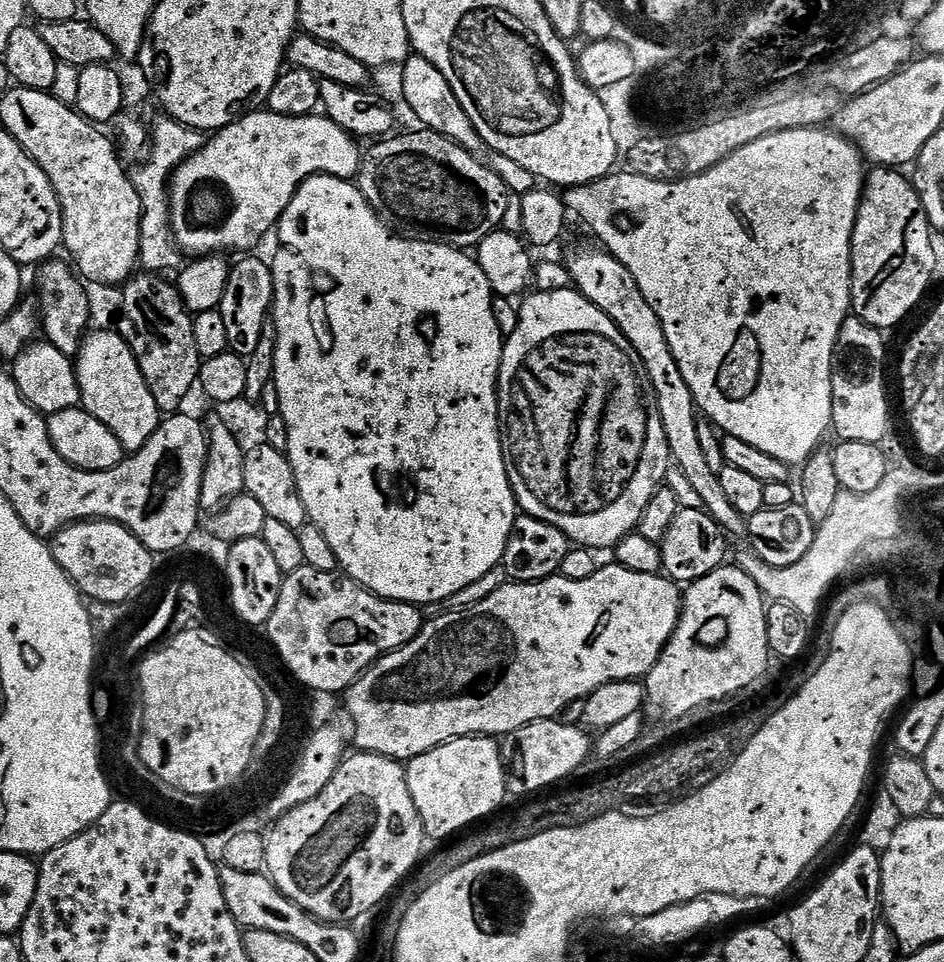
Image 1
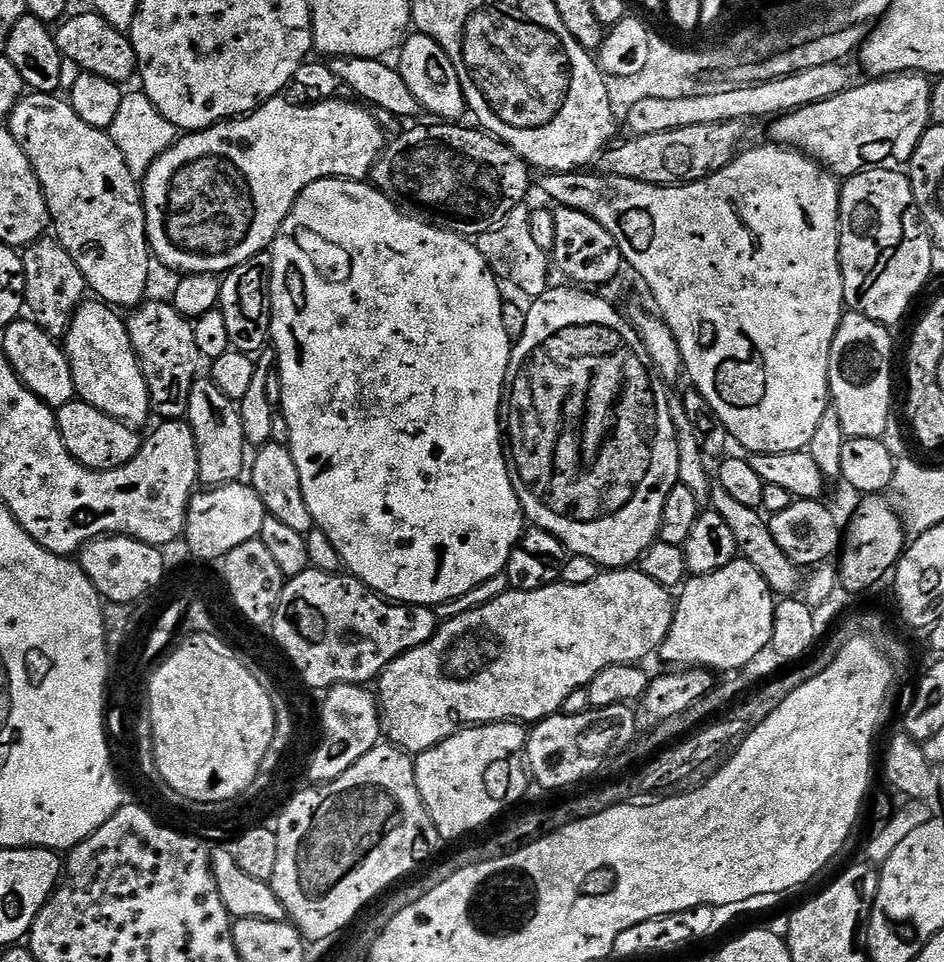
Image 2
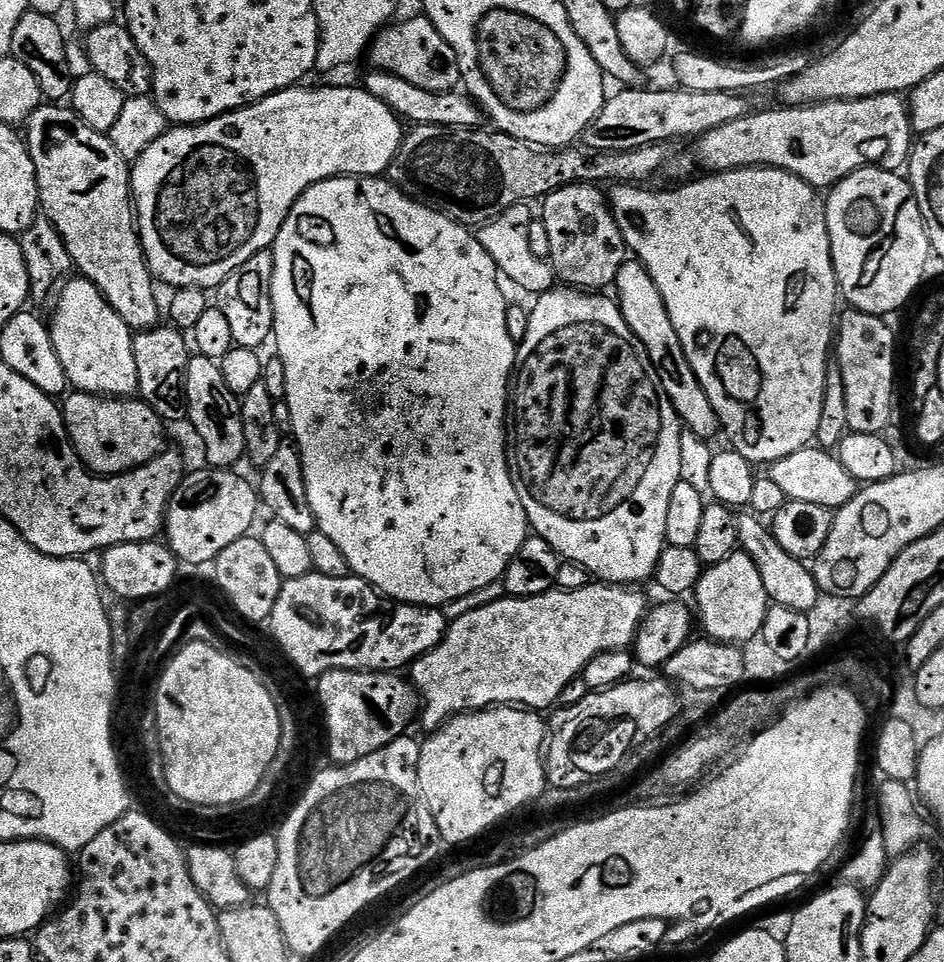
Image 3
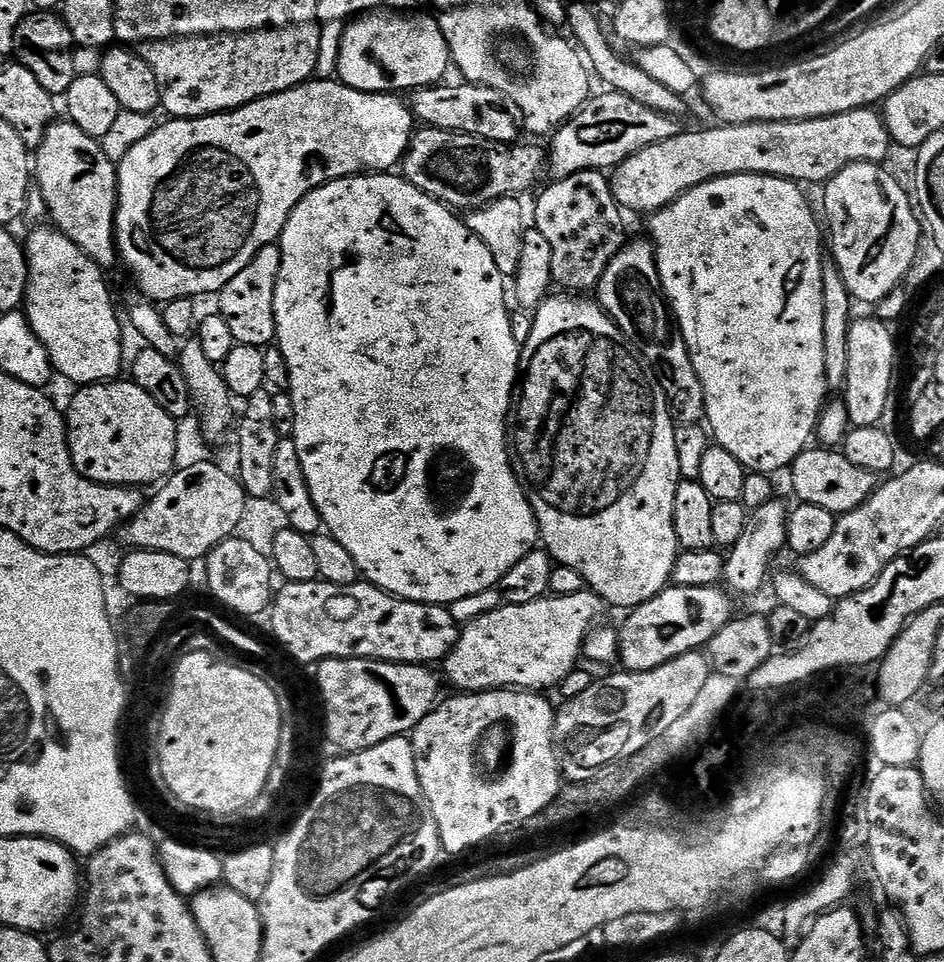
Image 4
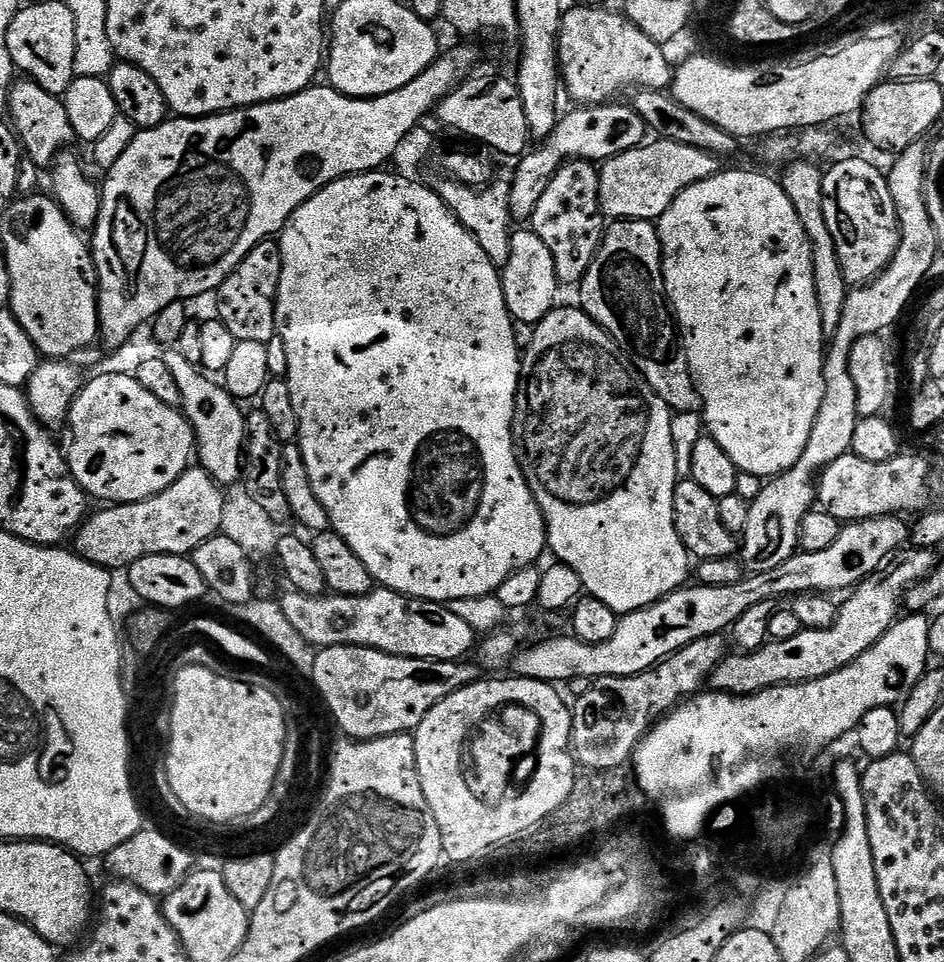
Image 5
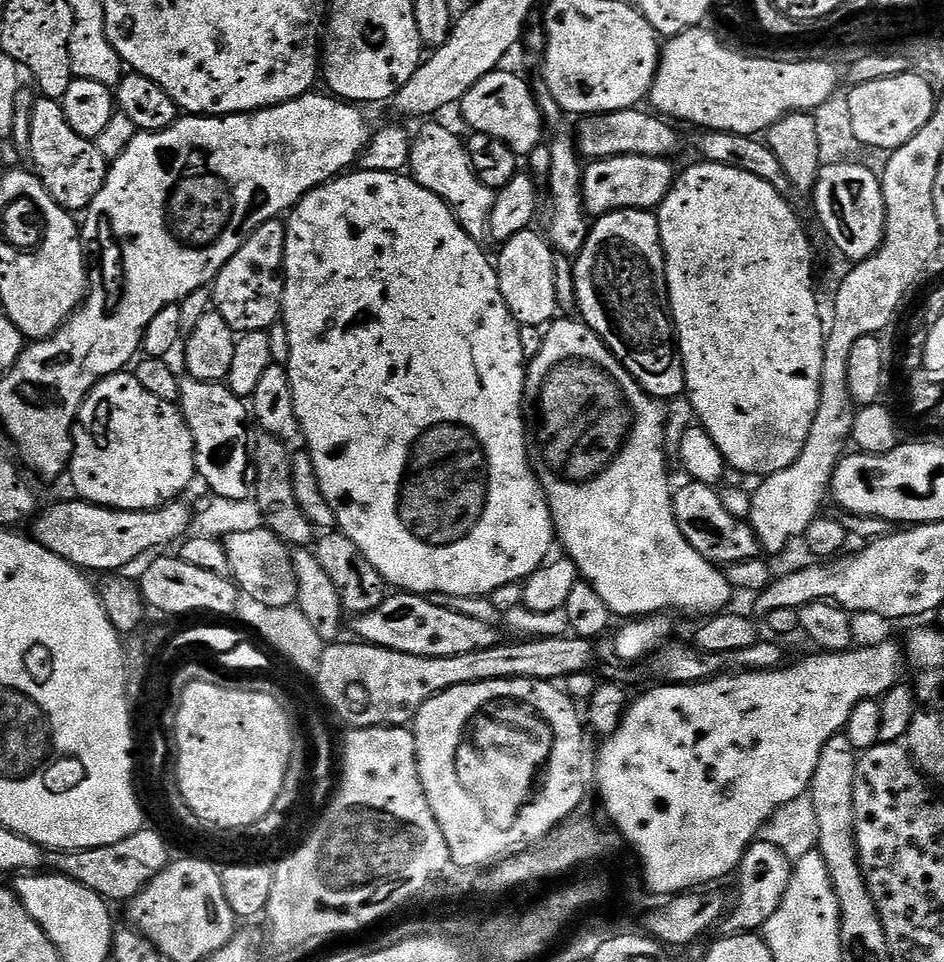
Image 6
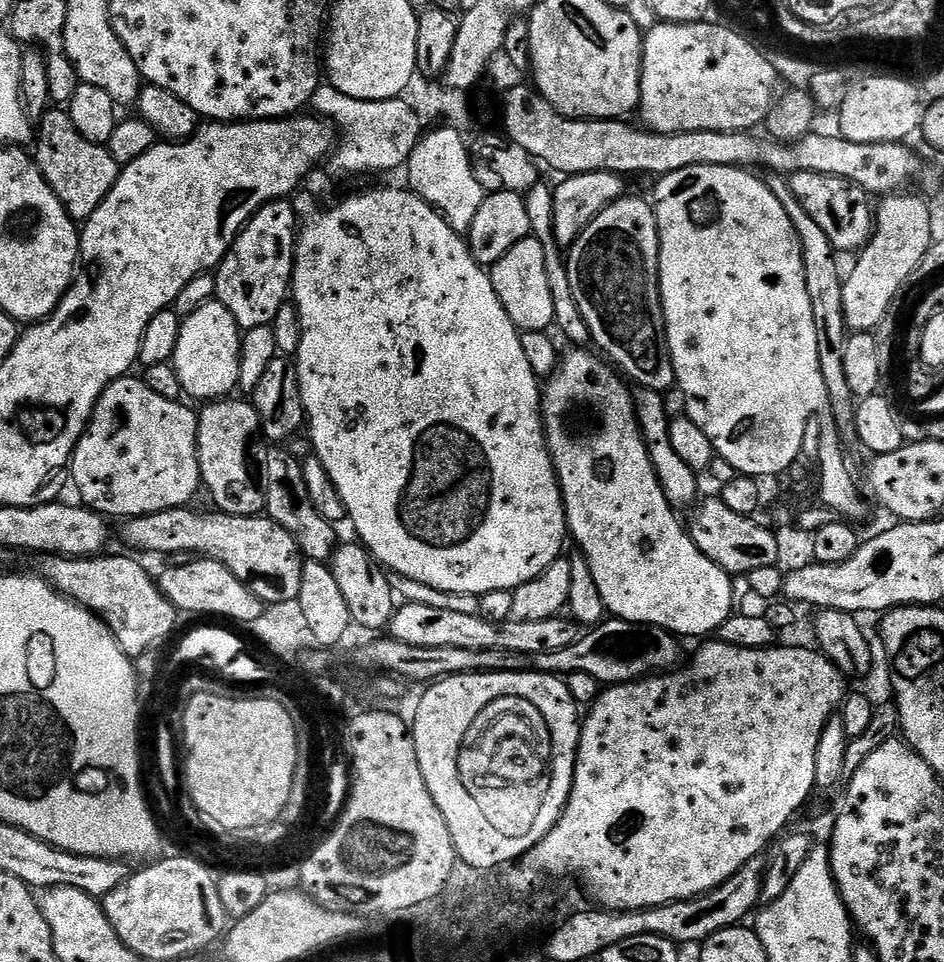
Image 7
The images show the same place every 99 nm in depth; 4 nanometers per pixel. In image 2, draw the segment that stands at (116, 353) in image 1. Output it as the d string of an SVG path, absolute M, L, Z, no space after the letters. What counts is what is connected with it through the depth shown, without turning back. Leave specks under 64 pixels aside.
M96 298L85 299L69 322L62 347L70 362L79 399L125 424L141 426L147 422L152 403L148 397L146 378L140 372L125 317L117 309Z

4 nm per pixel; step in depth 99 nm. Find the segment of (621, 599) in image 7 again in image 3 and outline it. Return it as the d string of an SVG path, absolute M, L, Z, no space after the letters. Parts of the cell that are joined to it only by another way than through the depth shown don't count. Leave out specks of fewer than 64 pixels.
M556 286L551 291L544 292L535 297L536 305L531 305L528 313L528 329L526 330L526 338L518 345L516 353L516 367L514 369L514 383L510 388L510 424L516 427L516 452L511 453L510 464L514 469L512 474L512 481L518 490L518 498L522 498L522 506L528 515L528 523L531 531L537 536L546 538L546 542L550 542L550 546L554 546L554 550L567 563L577 564L588 571L589 577L595 578L597 581L605 584L615 584L617 586L640 586L643 580L651 581L656 574L656 567L658 566L658 558L663 554L667 545L666 538L666 513L670 510L670 494L674 494L674 486L678 486L680 481L681 469L681 443L679 442L682 425L680 417L677 416L674 406L670 402L670 398L666 394L666 390L662 390L662 382L658 370L654 366L654 362L644 352L644 348L638 342L638 338L630 330L630 326L626 326L626 318L622 318L620 313L620 305L616 303L615 299L604 297L604 294L593 294L588 290L573 290L567 286Z

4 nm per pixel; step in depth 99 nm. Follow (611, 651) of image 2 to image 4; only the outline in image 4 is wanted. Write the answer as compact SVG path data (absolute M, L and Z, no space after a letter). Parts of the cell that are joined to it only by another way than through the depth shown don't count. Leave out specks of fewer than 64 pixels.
M585 590L565 596L544 596L541 600L525 604L501 603L500 607L482 614L482 618L470 621L460 628L456 647L442 661L442 676L453 684L457 693L491 692L494 688L514 688L517 690L548 690L561 684L572 669L577 667L584 650L584 640L600 616L602 601L595 592Z

